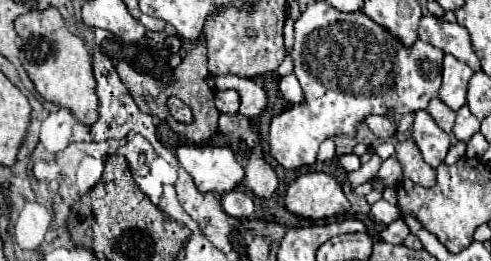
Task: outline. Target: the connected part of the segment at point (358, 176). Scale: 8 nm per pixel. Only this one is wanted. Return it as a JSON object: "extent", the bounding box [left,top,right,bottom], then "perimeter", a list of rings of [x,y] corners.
{"extent":[351,153,381,185],"perimeter":[[[373,153],[371,159],[369,159],[367,163],[363,163],[363,165],[353,173],[351,185],[361,185],[361,183],[365,183],[365,181],[371,181],[371,179],[377,175],[379,167],[381,167],[381,157],[379,157],[377,153]]]}

